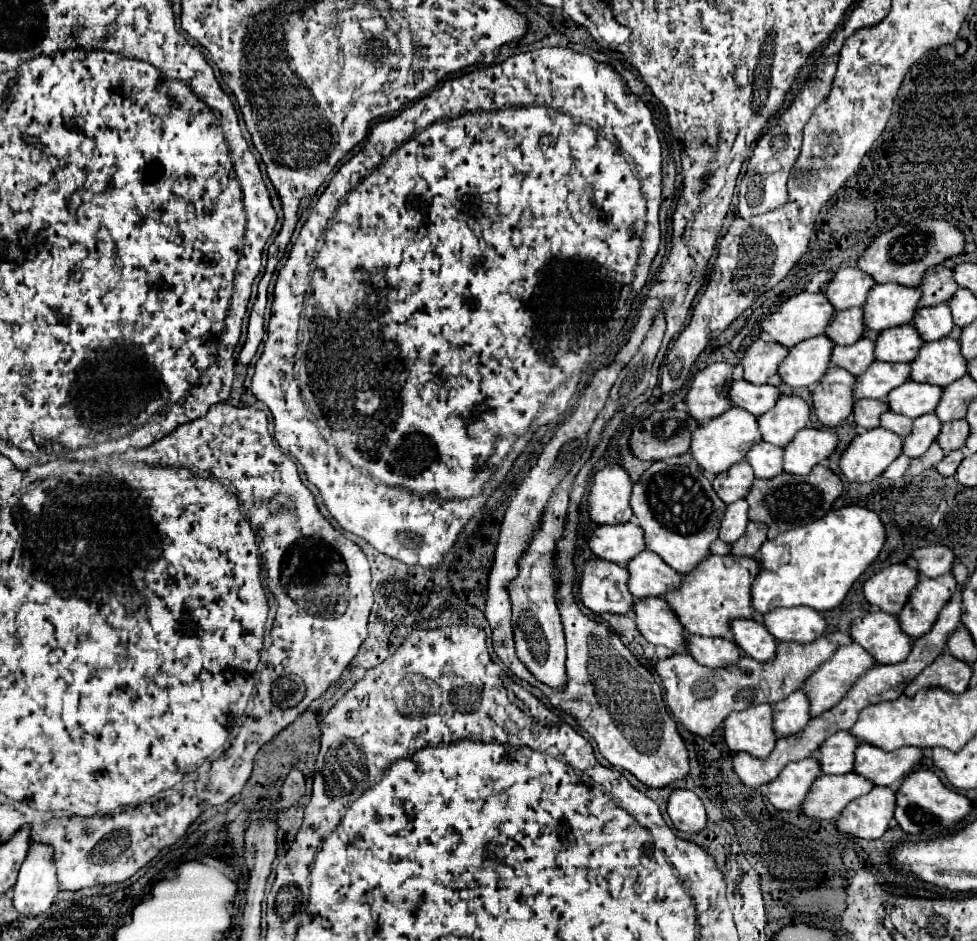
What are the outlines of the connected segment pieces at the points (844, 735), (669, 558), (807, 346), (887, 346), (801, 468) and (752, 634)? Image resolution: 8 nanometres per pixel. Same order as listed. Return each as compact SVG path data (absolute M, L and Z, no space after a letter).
M840 730L820 746L820 766L824 774L846 774L854 770L856 748L860 740L848 732Z
M654 462L634 484L632 510L644 528L646 548L656 552L676 572L688 574L712 554L710 544L718 538L726 504L700 470Z
M824 334L796 344L778 368L782 382L794 388L798 386L808 388L816 384L830 366L832 348L834 342Z
M914 324L896 326L892 330L884 330L876 340L876 360L882 362L914 362L920 348L924 346L924 338L916 330Z
M804 428L794 436L792 444L784 448L784 470L806 476L816 464L830 458L836 446L838 436L834 432Z
M736 620L732 622L732 634L734 642L740 644L742 652L758 662L774 662L778 642L776 638L764 628L762 622L756 620Z

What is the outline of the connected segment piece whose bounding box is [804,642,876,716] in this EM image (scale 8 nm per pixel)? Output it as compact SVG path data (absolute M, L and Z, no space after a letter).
M852 642L848 646L840 646L832 656L832 660L824 662L804 684L804 692L808 694L808 700L810 700L810 714L822 716L826 710L836 706L850 692L850 688L864 676L864 672L868 672L874 666L876 666L876 660L860 644Z

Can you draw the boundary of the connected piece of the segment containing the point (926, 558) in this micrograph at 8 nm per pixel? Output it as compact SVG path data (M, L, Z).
M924 546L912 554L918 560L918 572L926 578L938 578L942 574L950 574L956 564L956 556L946 546Z

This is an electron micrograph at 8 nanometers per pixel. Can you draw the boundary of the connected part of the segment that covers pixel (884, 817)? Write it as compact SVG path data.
M874 786L866 796L860 796L856 802L848 804L836 824L846 834L876 840L888 830L888 824L894 818L894 808L896 790Z

